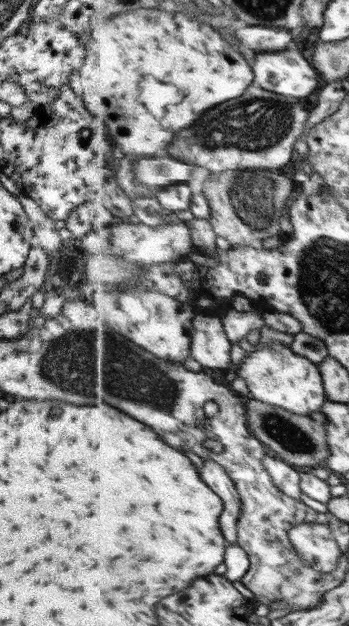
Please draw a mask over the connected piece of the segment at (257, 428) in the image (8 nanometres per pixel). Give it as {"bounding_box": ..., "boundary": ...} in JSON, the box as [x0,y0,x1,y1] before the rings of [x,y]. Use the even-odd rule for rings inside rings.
{"bounding_box":[246,398,331,467],"boundary":[[[255,398],[246,399],[246,409],[250,431],[269,448],[273,455],[290,465],[317,467],[331,456],[327,442],[325,424],[313,420],[299,410],[286,411]]]}

